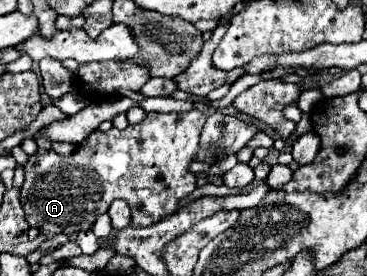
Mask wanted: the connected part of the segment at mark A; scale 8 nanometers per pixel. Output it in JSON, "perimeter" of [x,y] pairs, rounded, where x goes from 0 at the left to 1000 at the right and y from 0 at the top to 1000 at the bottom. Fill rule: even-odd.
{"perimeter":[[[520,395],[520,402],[504,402],[504,409],[401,409],[401,424],[395,424],[384,446],[351,453],[341,475],[324,475],[324,467],[313,467],[313,460],[302,460],[297,475],[270,475],[270,467],[253,475],[253,489],[243,489],[243,504],[232,504],[232,518],[221,518],[221,525],[199,547],[199,562],[188,562],[188,569],[155,562],[155,554],[144,554],[144,547],[117,547],[117,540],[106,540],[95,562],[79,569],[79,583],[74,583],[74,598],[68,598],[68,663],[63,663],[63,678],[57,678],[57,736],[63,736],[63,750],[68,750],[74,801],[84,808],[84,822],[106,822],[106,837],[123,844],[128,859],[144,859],[150,844],[183,844],[183,851],[193,851],[193,844],[210,844],[210,837],[237,837],[237,830],[248,830],[259,786],[275,779],[275,772],[286,772],[286,764],[297,757],[297,743],[302,743],[313,721],[346,728],[346,743],[357,750],[357,815],[373,815],[373,822],[401,822],[401,815],[417,815],[417,808],[450,793],[455,779],[471,779],[471,772],[488,757],[493,721],[515,714],[515,707],[531,692],[531,678],[537,678],[537,670],[531,670],[537,641],[515,620],[515,598],[531,583],[531,562],[537,562],[537,547],[542,547],[542,489],[548,489],[548,467],[553,467],[553,453],[559,453],[559,431],[564,431],[564,417],[559,417],[548,395]]]}

